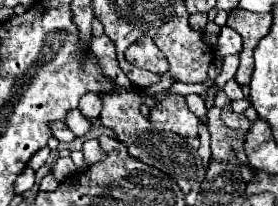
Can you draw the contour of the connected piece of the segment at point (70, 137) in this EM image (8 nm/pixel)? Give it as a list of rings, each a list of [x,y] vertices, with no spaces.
[[[56,121],[56,123],[52,123],[52,133],[54,133],[54,137],[58,139],[58,141],[62,141],[62,143],[70,143],[70,141],[74,141],[74,133],[70,131],[70,127],[66,125],[66,123],[62,123],[62,121]]]

